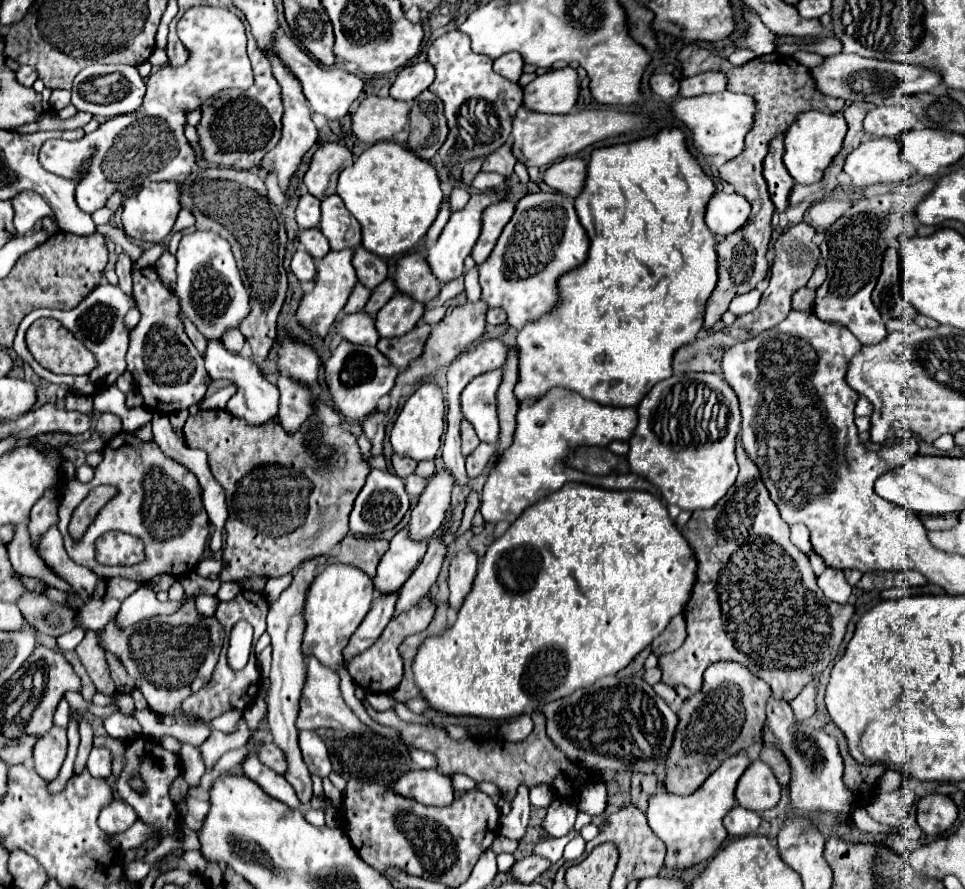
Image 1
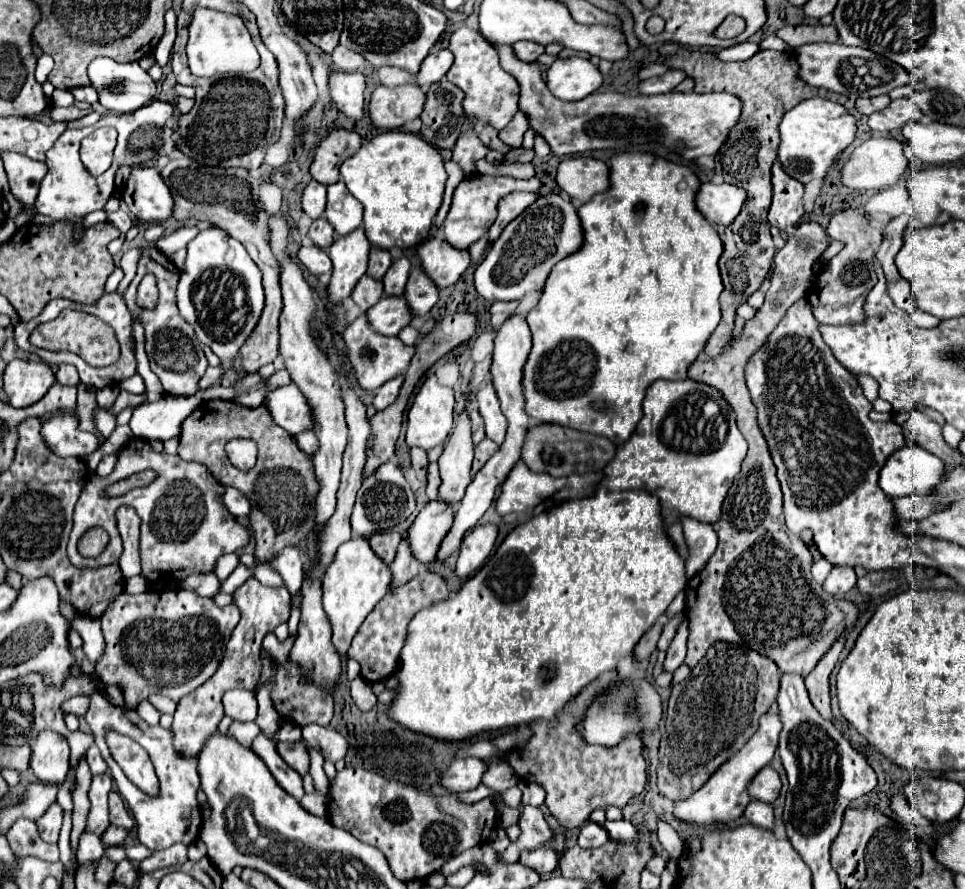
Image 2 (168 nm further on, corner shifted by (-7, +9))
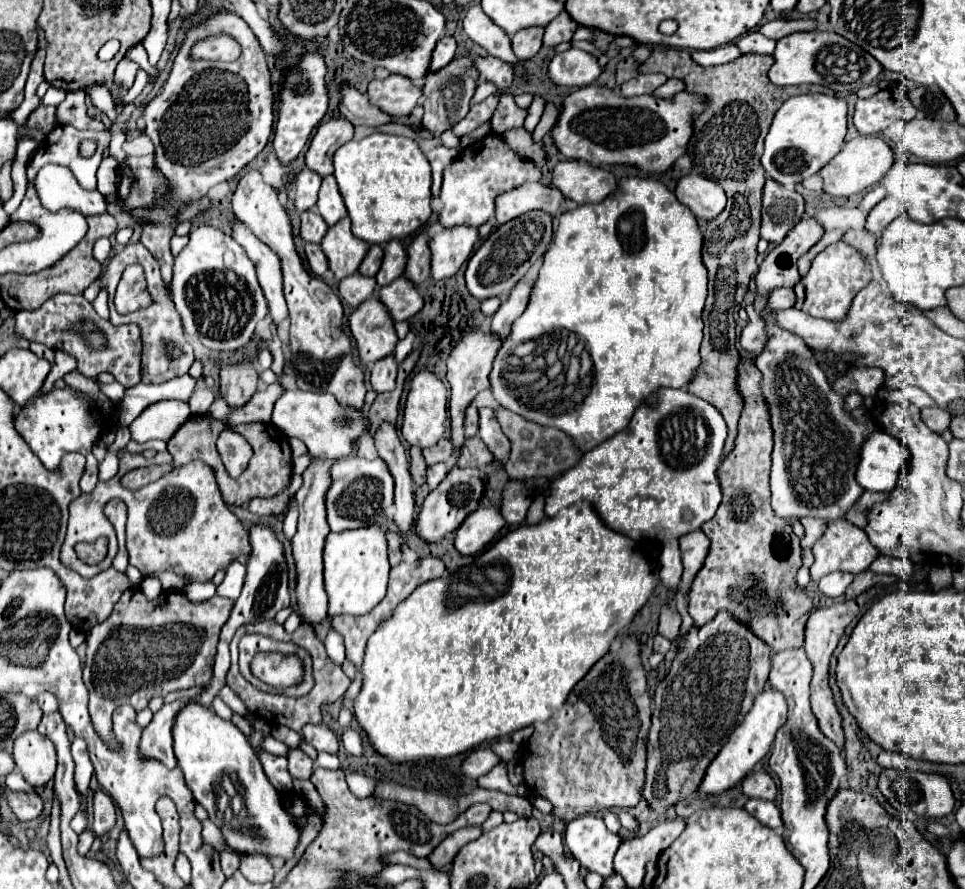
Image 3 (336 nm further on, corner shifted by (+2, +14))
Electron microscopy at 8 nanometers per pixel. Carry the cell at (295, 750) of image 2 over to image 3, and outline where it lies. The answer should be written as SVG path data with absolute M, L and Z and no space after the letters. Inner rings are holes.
M294 748L290 754L288 754L288 770L292 774L292 778L300 778L300 780L308 780L310 774L312 774L312 760L300 750L300 748Z

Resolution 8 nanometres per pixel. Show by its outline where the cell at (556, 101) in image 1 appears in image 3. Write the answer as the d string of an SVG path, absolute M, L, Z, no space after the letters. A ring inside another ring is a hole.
M578 48L556 54L548 66L548 74L558 86L588 86L600 76L600 72L598 58Z

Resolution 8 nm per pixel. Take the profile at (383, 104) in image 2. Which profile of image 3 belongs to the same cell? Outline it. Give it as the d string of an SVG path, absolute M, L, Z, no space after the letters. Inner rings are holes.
M390 74L386 80L368 84L368 98L374 106L392 116L408 116L422 98L422 90L402 74Z

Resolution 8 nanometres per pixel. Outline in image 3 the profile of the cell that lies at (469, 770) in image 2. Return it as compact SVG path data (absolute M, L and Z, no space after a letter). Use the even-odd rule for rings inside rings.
M478 748L468 754L468 758L462 762L462 772L470 778L480 778L488 774L496 764L500 764L500 758L490 748Z

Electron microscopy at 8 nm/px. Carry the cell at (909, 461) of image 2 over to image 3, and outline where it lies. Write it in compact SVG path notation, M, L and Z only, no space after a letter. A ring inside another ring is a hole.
M874 432L862 444L856 482L870 492L890 492L908 460L906 448L886 432Z

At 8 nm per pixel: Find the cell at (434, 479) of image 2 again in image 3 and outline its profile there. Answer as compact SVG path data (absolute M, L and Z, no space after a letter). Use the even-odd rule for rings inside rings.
M442 462L442 464L434 464L434 466L428 468L428 486L430 486L430 490L434 490L444 480L450 466L452 466L450 462Z

